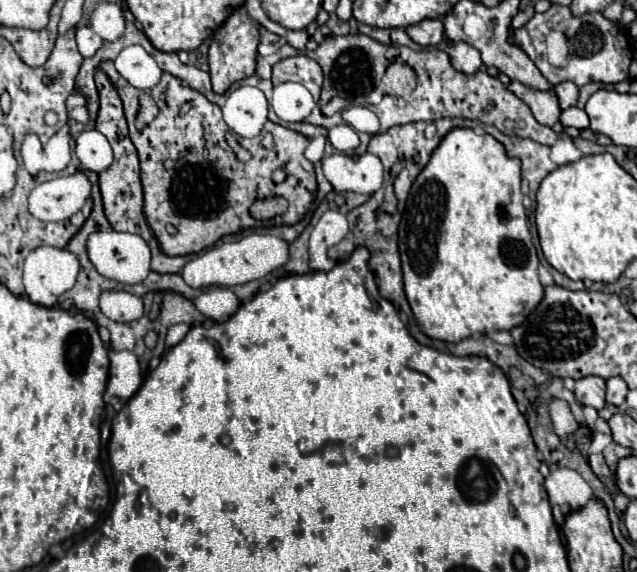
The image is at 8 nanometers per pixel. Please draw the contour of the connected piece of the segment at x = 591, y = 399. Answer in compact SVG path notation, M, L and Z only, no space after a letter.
M587 376L575 382L575 398L583 406L601 410L605 406L605 380L599 376Z

